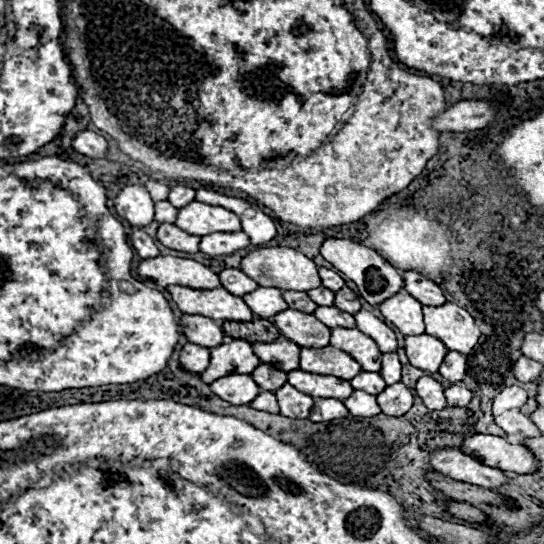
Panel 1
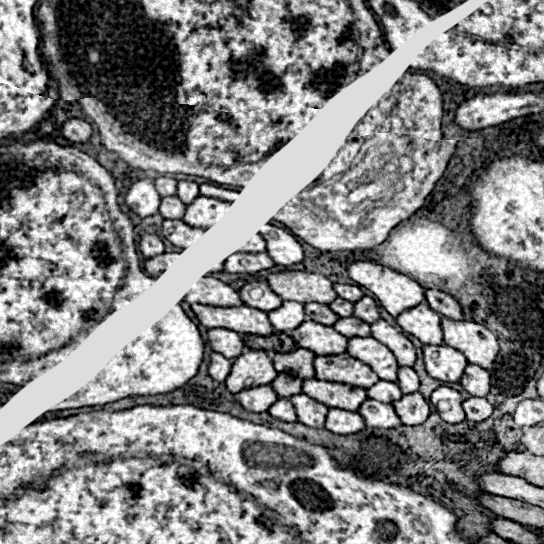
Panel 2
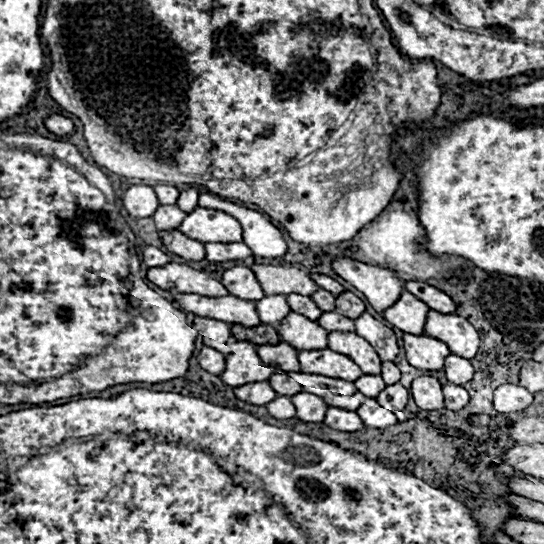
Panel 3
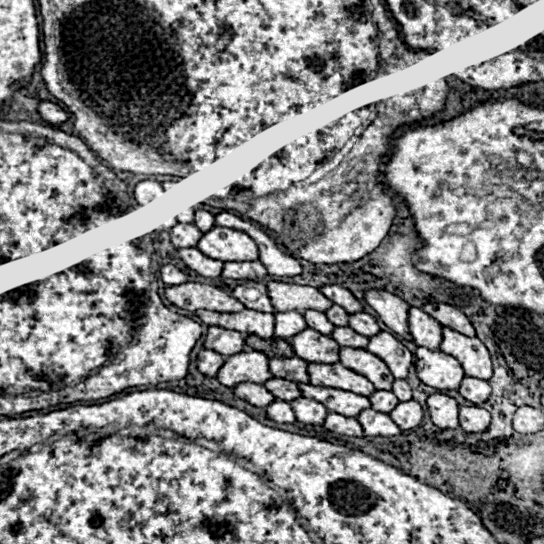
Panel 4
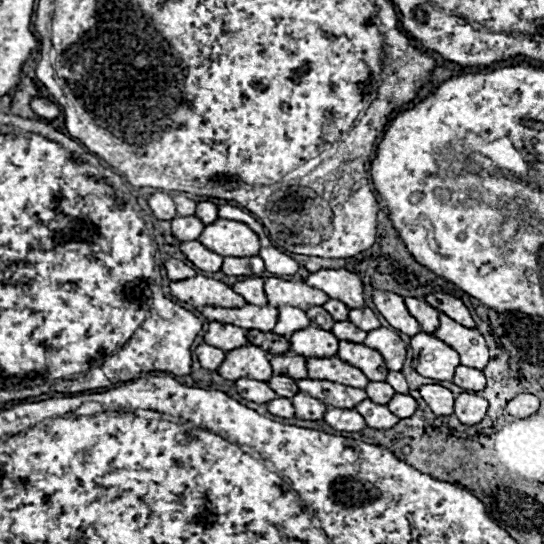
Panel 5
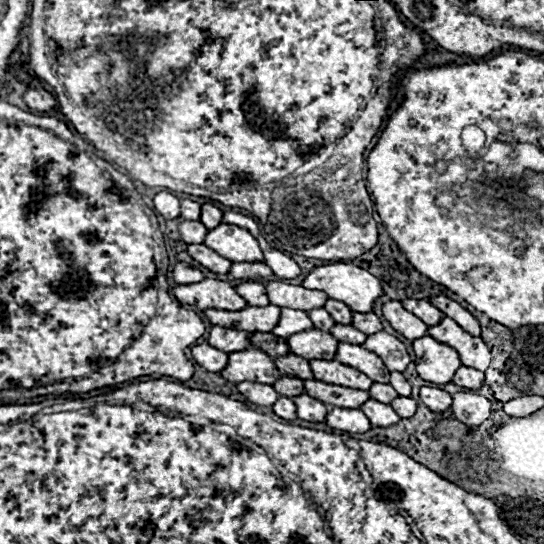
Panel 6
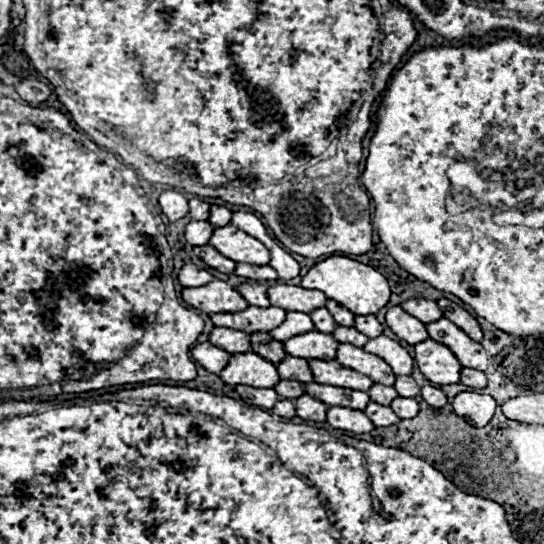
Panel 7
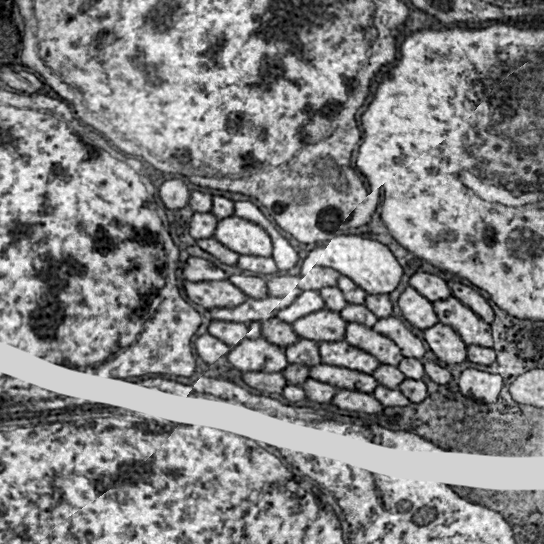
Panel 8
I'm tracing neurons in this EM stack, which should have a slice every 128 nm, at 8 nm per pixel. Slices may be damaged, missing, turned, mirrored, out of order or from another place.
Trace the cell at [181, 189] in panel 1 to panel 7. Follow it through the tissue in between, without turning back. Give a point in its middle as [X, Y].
[220, 216]

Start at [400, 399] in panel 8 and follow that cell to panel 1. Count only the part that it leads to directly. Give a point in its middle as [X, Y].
[361, 404]

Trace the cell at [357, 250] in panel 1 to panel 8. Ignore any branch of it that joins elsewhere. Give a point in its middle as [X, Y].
[415, 308]

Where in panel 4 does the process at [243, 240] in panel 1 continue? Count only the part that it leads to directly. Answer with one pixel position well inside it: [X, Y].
[245, 272]

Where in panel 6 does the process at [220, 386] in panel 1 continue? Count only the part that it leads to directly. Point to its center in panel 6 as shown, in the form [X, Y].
[261, 394]

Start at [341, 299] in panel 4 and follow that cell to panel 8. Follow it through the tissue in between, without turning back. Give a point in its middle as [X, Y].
[373, 267]

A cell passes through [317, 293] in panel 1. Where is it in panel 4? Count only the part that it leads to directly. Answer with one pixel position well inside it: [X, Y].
[339, 317]

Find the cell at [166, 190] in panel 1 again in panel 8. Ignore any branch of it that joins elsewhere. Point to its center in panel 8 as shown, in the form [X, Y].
[200, 201]

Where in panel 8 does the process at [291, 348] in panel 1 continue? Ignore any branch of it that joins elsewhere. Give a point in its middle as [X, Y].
[305, 351]

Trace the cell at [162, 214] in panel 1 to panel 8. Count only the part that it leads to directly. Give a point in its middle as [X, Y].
[203, 224]

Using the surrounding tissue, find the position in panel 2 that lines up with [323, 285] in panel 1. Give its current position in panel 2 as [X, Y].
[339, 295]

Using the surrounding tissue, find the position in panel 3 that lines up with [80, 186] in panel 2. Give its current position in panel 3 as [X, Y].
[70, 188]

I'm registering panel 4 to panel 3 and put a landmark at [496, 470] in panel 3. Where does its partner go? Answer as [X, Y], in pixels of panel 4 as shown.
[496, 482]

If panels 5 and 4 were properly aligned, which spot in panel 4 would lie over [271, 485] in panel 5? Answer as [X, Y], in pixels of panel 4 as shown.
[273, 490]

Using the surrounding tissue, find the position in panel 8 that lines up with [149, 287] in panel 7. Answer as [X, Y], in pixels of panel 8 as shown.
[146, 278]

